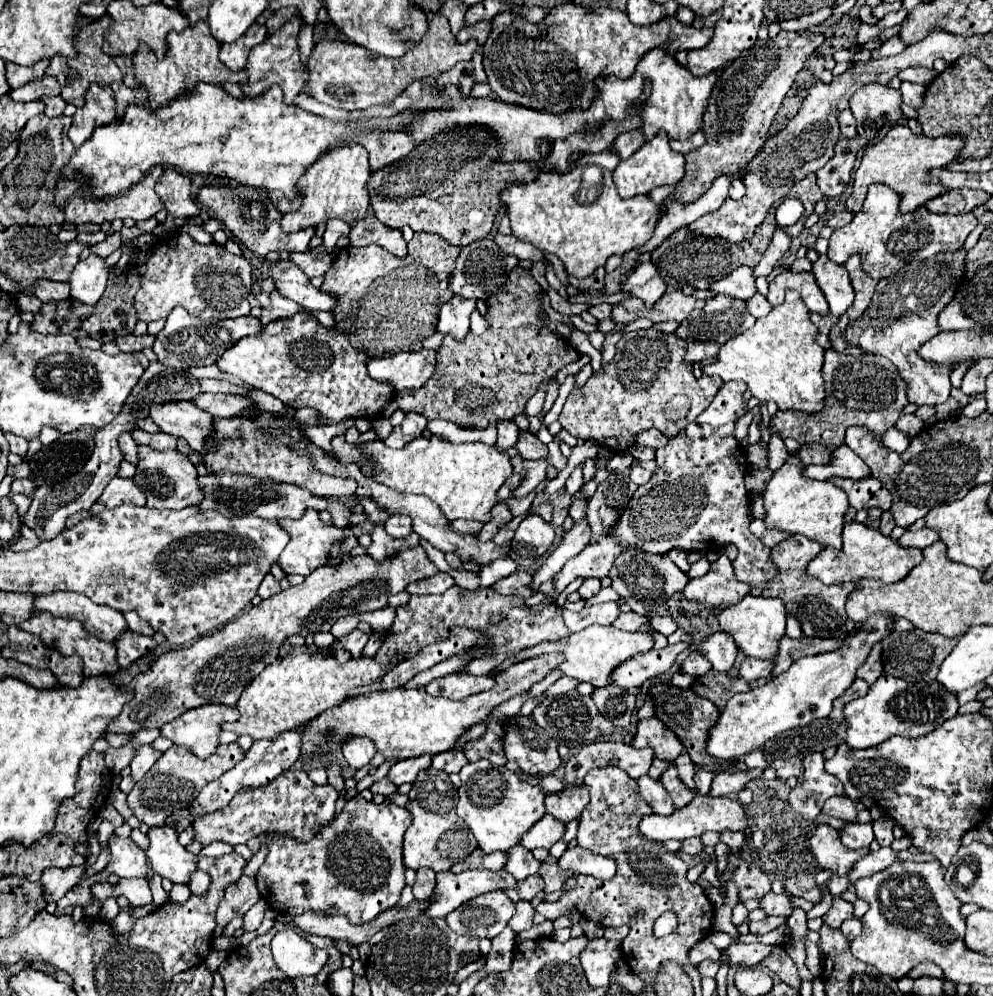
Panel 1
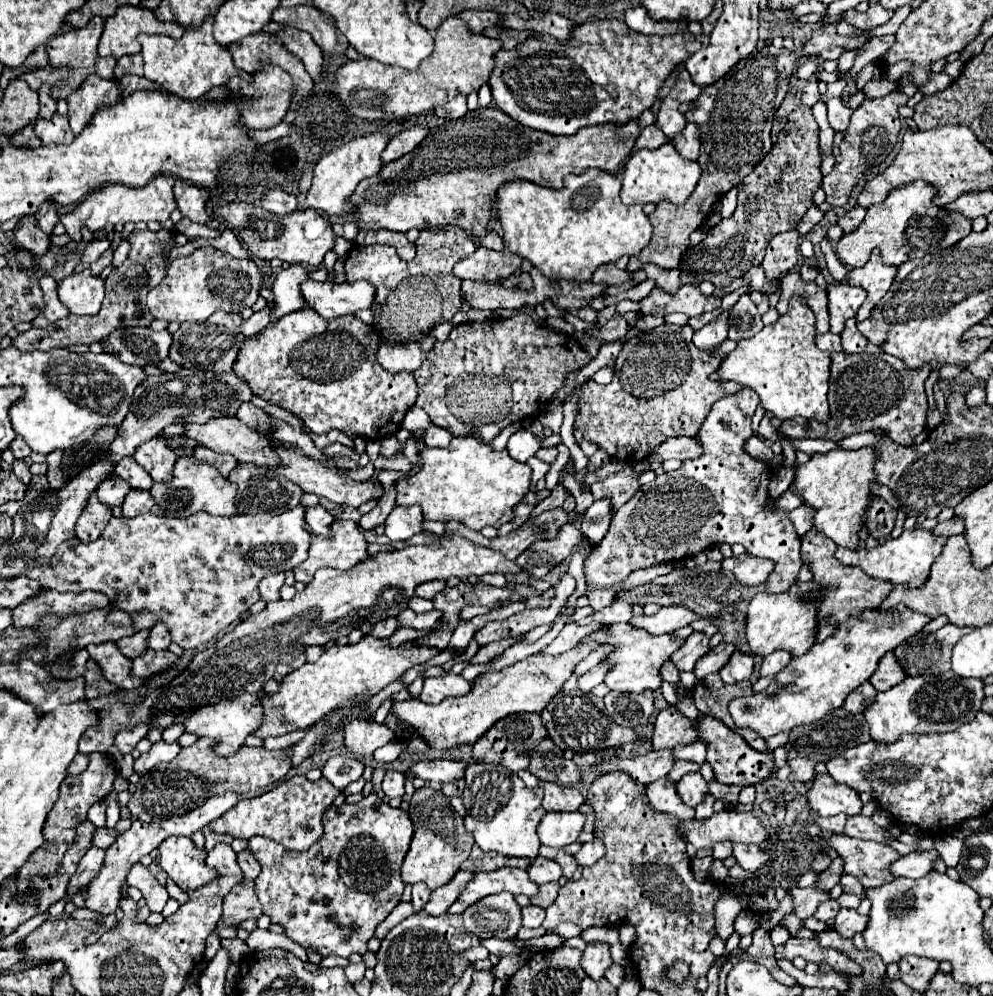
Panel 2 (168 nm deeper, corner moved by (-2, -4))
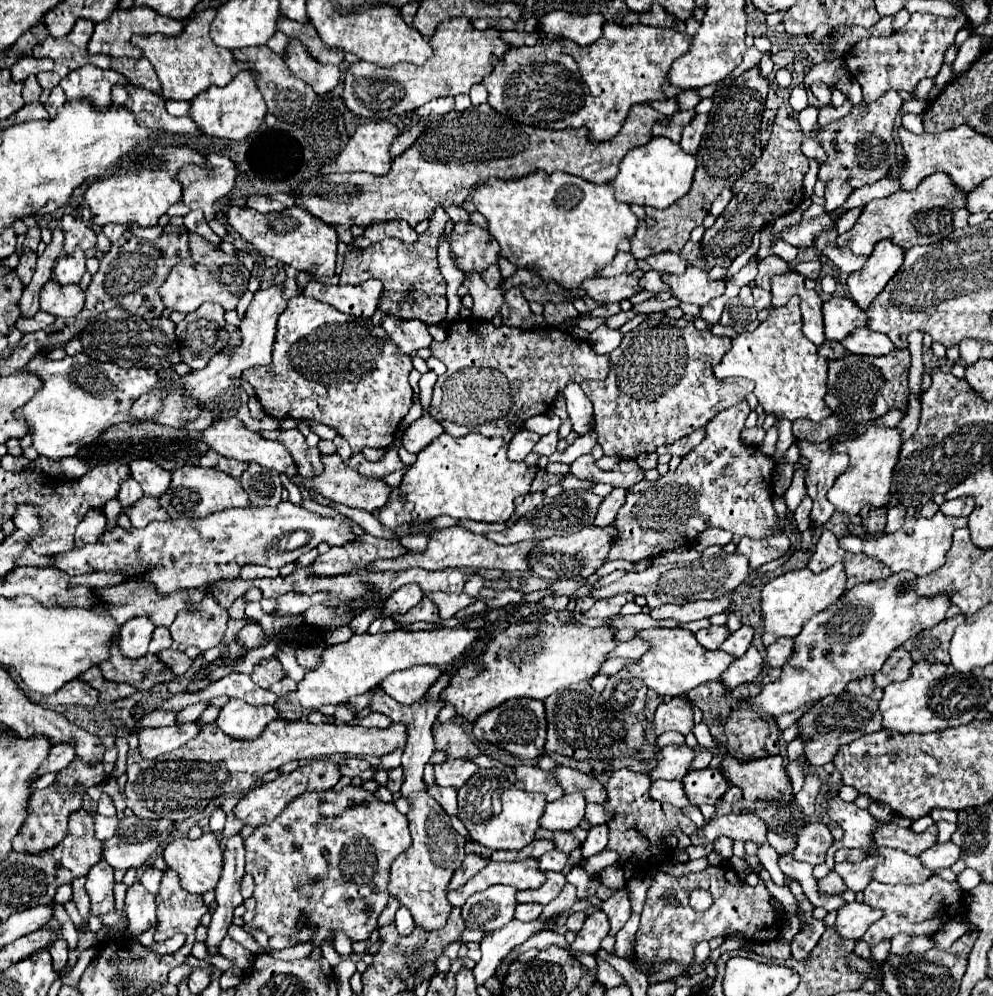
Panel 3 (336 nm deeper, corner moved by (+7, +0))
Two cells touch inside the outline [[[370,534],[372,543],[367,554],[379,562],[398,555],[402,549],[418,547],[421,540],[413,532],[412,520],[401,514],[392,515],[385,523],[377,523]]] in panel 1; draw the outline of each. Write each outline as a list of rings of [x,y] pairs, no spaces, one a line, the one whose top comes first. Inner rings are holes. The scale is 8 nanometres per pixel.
[[[395,514],[385,522],[386,534],[393,539],[404,539],[413,532],[412,520],[408,515]]]
[[[384,522],[377,523],[370,534],[372,543],[367,548],[367,554],[370,555],[371,559],[379,562],[398,555],[402,549],[418,547],[421,540],[416,532],[412,532],[404,539],[393,539],[386,534]]]

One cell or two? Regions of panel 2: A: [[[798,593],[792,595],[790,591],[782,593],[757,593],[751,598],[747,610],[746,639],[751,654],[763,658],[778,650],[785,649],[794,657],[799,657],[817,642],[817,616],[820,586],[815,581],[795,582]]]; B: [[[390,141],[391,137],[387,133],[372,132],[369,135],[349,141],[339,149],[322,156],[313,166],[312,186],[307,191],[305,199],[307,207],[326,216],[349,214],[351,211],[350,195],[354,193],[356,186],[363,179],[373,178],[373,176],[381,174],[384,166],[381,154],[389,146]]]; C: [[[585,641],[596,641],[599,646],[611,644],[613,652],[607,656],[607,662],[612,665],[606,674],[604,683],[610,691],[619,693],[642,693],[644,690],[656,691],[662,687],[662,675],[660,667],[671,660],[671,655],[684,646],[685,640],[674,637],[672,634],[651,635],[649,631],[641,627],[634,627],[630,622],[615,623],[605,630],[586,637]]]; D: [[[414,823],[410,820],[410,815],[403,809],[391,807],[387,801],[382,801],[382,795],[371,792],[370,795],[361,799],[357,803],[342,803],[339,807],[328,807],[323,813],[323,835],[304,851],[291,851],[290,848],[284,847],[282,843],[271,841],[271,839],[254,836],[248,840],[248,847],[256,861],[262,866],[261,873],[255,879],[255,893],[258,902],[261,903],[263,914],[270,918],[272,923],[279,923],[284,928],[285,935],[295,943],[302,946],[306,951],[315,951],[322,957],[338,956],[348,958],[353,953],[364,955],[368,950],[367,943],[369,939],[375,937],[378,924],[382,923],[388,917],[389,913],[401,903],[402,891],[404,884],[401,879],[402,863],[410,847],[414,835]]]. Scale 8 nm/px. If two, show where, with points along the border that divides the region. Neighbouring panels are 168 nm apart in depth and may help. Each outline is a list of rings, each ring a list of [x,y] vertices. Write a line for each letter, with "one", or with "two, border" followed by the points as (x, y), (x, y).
A: one
B: one
C: one
D: one

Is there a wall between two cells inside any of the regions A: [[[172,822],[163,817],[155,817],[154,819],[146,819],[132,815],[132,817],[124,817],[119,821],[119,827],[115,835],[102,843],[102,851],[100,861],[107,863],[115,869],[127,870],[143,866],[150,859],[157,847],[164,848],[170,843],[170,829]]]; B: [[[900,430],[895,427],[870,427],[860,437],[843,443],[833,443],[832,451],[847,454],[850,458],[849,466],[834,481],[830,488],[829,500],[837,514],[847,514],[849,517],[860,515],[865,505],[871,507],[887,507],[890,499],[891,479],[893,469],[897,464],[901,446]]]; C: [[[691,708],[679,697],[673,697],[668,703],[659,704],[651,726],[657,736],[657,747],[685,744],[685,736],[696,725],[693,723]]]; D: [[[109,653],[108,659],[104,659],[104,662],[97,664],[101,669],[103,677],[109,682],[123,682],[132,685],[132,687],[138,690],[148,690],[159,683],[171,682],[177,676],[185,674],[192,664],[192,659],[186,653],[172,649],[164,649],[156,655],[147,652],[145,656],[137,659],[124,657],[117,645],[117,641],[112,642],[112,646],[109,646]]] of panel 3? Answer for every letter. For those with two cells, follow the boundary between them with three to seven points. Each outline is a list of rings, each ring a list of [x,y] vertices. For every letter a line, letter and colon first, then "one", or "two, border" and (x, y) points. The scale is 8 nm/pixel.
A: one
B: one
C: two, border (685, 735), (671, 730), (661, 732), (657, 736)
D: two, border (157, 654), (156, 656), (176, 676)

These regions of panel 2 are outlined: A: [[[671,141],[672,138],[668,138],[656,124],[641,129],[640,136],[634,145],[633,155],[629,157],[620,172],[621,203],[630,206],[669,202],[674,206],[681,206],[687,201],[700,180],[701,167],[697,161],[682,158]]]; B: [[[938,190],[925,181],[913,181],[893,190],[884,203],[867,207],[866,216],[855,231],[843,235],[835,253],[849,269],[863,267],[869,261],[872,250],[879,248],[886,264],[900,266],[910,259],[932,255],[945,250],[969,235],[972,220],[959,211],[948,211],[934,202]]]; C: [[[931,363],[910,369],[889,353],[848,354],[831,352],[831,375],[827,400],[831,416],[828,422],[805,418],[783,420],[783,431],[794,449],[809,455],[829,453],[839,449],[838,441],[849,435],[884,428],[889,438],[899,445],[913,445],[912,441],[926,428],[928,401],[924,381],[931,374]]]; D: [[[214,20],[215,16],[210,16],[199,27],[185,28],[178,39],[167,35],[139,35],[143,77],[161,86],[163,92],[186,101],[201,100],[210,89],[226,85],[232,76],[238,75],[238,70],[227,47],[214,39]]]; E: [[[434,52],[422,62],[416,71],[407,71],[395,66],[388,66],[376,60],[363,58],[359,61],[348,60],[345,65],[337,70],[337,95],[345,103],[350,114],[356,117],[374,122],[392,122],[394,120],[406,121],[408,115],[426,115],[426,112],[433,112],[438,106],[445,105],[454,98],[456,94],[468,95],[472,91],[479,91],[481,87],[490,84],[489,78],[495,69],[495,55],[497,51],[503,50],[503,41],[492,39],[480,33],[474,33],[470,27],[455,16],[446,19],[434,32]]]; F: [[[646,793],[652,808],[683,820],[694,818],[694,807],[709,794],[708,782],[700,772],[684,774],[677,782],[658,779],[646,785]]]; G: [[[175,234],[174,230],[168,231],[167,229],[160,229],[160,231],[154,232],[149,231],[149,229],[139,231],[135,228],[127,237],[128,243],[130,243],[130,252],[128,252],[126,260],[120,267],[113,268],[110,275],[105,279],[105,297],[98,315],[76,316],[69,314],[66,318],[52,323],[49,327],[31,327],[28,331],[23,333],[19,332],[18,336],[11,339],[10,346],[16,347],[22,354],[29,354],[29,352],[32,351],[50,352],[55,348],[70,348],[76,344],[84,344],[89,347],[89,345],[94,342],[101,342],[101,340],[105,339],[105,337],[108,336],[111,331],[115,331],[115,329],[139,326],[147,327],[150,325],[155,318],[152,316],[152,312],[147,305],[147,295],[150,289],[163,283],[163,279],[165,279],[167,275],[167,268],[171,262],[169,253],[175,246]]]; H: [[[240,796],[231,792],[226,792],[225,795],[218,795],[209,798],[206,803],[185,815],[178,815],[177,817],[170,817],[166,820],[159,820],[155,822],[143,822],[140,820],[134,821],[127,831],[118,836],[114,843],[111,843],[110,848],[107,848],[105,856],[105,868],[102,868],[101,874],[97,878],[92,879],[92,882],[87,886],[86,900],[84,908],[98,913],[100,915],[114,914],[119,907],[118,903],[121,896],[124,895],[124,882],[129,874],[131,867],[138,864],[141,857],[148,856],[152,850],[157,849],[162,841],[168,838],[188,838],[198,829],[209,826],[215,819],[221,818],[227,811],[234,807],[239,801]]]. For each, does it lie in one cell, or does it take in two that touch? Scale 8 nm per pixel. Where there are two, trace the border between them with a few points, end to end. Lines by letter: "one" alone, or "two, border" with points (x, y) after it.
A: two, border (670, 142), (665, 142), (657, 147), (642, 147), (633, 152)
B: one
C: two, border (789, 438), (829, 438), (836, 442)
D: one
E: one
F: two, border (677, 782), (675, 784), (677, 794), (685, 804), (693, 808)
G: one
H: one

